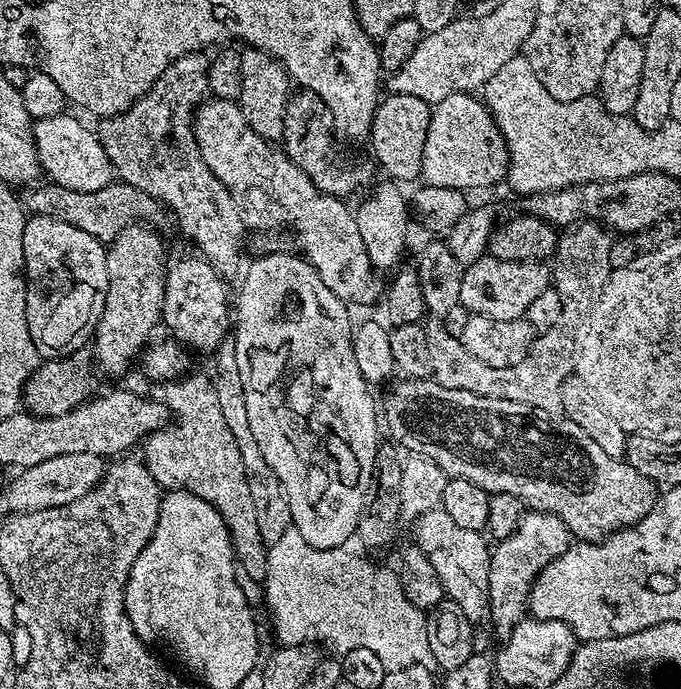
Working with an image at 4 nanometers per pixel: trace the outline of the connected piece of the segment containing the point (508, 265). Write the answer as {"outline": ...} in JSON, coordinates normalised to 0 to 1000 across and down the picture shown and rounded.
{"outline":[[[712,369],[675,398],[675,441],[696,459],[721,464],[762,464],[774,460],[778,438],[808,417],[808,395],[797,382],[784,377],[733,377]]]}

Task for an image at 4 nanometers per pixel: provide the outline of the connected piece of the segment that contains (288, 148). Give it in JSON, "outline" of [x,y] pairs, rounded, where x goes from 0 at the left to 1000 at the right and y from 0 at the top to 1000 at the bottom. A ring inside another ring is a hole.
{"outline":[[[435,131],[424,138],[420,148],[420,163],[414,171],[417,200],[414,218],[448,250],[468,279],[480,284],[511,287],[511,283],[539,258],[540,250],[529,238],[510,238],[499,228],[490,202],[488,168],[482,155],[467,142],[467,136],[451,131]]]}

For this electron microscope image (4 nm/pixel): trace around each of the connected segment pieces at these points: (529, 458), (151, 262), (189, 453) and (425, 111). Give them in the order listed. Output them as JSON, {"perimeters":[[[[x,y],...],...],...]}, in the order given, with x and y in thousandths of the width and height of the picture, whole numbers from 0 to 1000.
{"perimeters":[[[[633,549],[621,552],[583,550],[583,557],[561,581],[561,610],[570,614],[576,633],[606,662],[631,665],[658,692],[684,694],[696,705],[708,705],[718,717],[755,717],[771,739],[814,746],[831,758],[841,779],[852,787],[891,784],[903,772],[931,763],[962,734],[966,705],[937,688],[931,676],[915,666],[903,668],[884,653],[849,618],[818,612],[786,592],[737,578],[714,578],[690,572],[690,566],[661,566]]],[[[201,322],[194,325],[173,345],[157,356],[156,438],[144,462],[144,473],[134,495],[138,528],[159,546],[176,546],[194,528],[194,521],[210,512],[225,492],[223,480],[236,469],[241,451],[241,357],[233,343],[217,328]]],[[[272,543],[236,562],[241,565],[232,570],[232,579],[247,594],[253,611],[245,621],[222,627],[210,640],[209,671],[236,710],[269,710],[313,731],[341,778],[341,800],[351,829],[376,845],[386,845],[394,803],[385,775],[379,775],[379,752],[373,746],[373,723],[367,723],[367,700],[361,694],[361,676],[355,676],[355,659],[349,659],[344,630],[338,630],[338,618],[326,607],[310,550],[304,544],[282,544]]],[[[576,134],[565,138],[552,152],[552,164],[546,173],[543,210],[558,244],[568,260],[576,264],[618,260],[620,218],[626,218],[626,189],[631,189],[631,171],[636,152],[620,148],[620,142],[608,142],[608,136],[584,136]]]]}

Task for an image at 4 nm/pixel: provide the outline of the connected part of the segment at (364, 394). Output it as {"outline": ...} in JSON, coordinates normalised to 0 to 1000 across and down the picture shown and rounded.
{"outline":[[[396,366],[374,373],[376,379],[364,389],[358,408],[352,412],[352,425],[344,430],[344,492],[341,507],[349,525],[349,543],[355,549],[355,566],[361,581],[361,607],[367,607],[367,626],[373,630],[373,642],[379,642],[379,653],[385,653],[385,665],[391,665],[391,676],[402,682],[408,700],[414,705],[417,720],[426,734],[429,765],[455,787],[463,795],[504,795],[523,775],[526,752],[532,740],[532,729],[537,723],[537,711],[543,705],[546,678],[552,673],[552,610],[555,615],[555,586],[546,582],[543,560],[532,549],[526,528],[520,525],[517,507],[518,466],[511,466],[512,443],[498,435],[490,425],[473,415],[473,406],[449,377],[439,370],[429,372],[423,366]]]}

